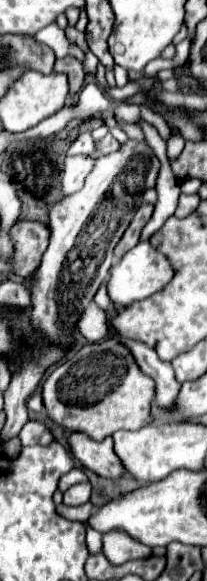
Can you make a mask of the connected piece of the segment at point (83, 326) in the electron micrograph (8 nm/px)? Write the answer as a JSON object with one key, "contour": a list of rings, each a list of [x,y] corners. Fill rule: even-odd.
{"contour":[[[94,302],[88,306],[88,310],[84,310],[84,314],[78,322],[78,332],[90,342],[98,342],[98,340],[114,336],[114,332],[108,326],[104,310],[100,310]]]}

